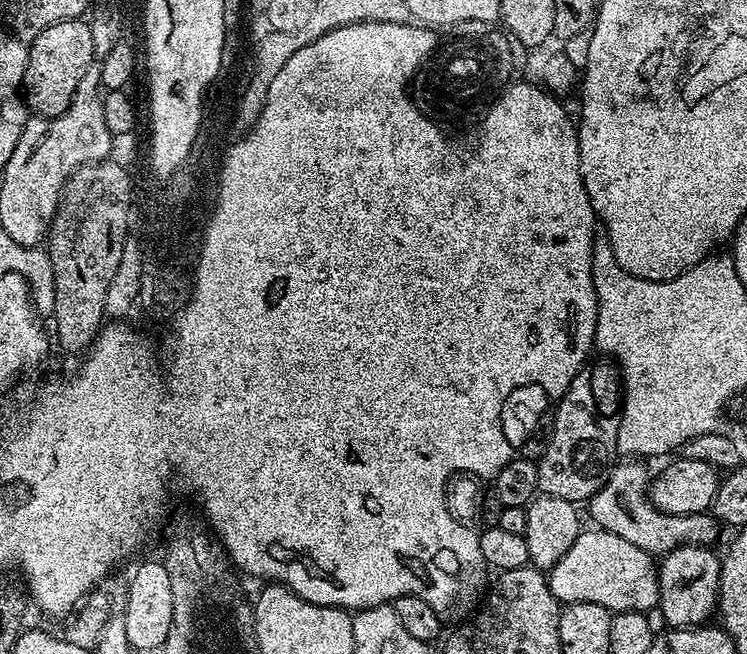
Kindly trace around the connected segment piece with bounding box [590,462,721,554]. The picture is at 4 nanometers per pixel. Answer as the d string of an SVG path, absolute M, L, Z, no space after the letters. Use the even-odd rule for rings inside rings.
M620 463L609 471L608 479L590 501L593 520L591 523L595 527L603 528L610 534L618 534L618 538L626 538L626 542L653 554L663 554L683 544L715 545L721 528L715 515L699 512L693 516L671 516L660 512L646 493L650 476L644 473L644 468L640 465L643 463Z

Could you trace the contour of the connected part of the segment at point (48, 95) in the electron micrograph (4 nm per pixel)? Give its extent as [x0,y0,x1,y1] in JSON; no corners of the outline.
[22,19,95,116]

